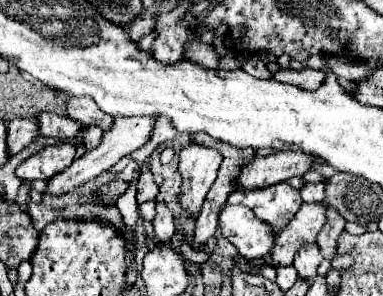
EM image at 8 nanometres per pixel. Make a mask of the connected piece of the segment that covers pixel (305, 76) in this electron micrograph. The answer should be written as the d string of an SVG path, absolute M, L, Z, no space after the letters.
M287 69L287 71L273 73L273 77L281 79L283 83L293 83L295 87L301 87L301 89L317 89L325 81L325 73L323 71L313 71L313 69L301 69L301 71Z

